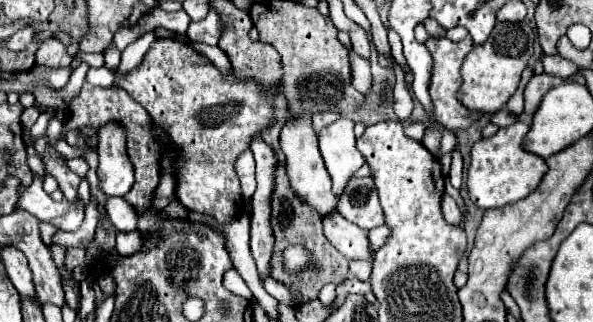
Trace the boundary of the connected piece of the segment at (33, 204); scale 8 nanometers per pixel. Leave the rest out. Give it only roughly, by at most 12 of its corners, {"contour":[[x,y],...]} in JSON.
{"contour":[[34,176],[16,207],[62,231],[84,221],[82,201],[52,201]]}

